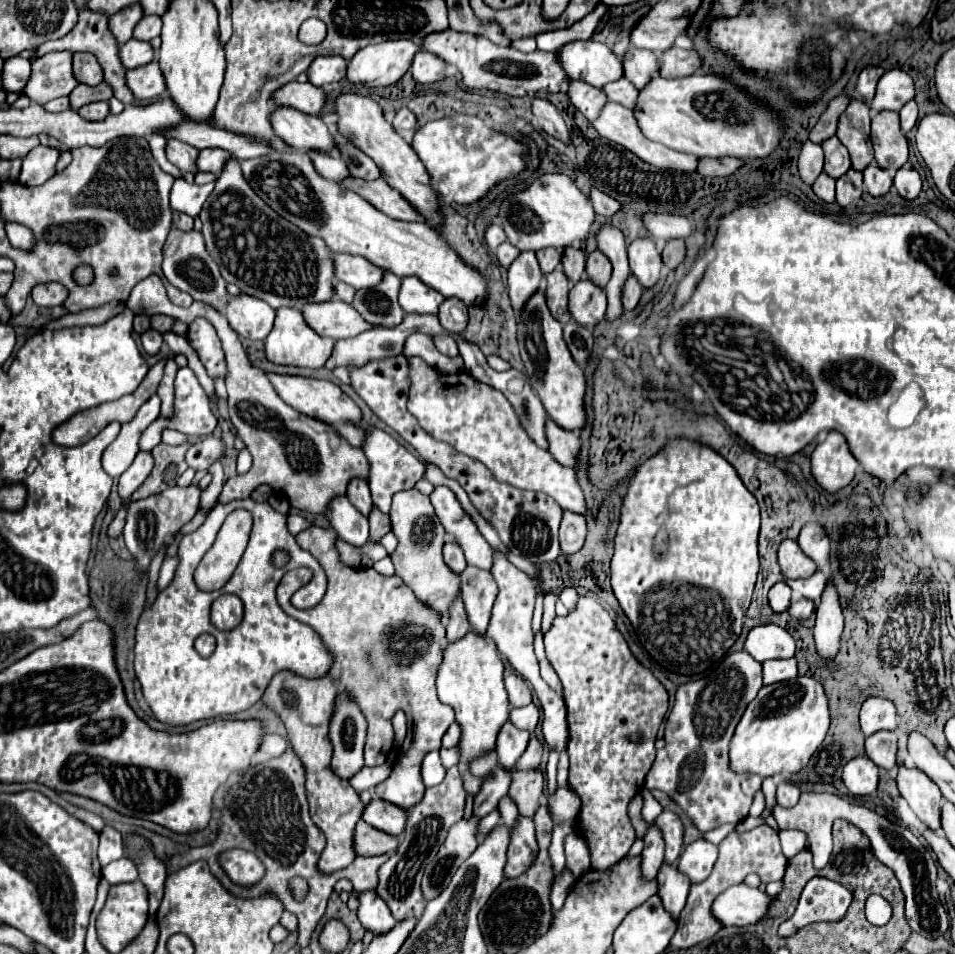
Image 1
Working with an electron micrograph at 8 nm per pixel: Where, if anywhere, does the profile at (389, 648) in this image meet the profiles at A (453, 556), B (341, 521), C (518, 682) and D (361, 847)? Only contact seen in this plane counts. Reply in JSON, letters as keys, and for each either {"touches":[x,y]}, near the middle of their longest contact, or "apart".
{"A":"apart","B":{"touches":[335,531]},"C":"apart","D":{"touches":[353,846]}}

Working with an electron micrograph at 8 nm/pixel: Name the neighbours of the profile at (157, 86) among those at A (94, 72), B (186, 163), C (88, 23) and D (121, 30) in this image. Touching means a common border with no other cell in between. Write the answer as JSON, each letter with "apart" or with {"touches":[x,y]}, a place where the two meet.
{"A":"apart","B":"apart","C":{"touches":[129,87]},"D":"apart"}

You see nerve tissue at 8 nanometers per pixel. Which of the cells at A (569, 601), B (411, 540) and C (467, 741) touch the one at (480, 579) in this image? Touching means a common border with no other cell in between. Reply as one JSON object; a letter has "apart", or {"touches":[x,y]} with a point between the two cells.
{"A":"apart","B":{"touches":[459,582]},"C":{"touches":[477,632]}}

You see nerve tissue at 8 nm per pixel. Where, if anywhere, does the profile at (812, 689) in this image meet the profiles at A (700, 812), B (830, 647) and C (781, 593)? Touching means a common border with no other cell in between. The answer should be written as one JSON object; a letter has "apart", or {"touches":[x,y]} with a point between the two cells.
{"A":{"touches":[733,734]},"B":"apart","C":"apart"}

